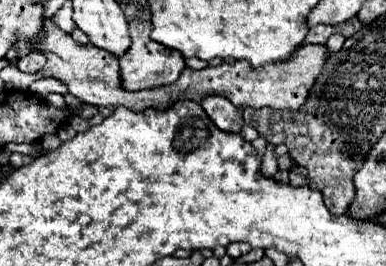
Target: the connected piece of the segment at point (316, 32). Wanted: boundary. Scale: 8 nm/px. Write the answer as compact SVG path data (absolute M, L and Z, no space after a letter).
M316 25L316 27L310 27L304 43L326 43L332 33L334 33L334 25Z

